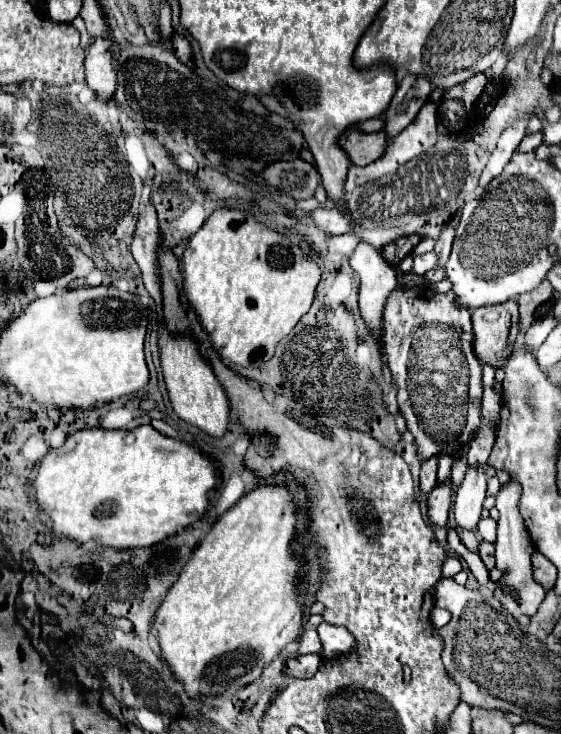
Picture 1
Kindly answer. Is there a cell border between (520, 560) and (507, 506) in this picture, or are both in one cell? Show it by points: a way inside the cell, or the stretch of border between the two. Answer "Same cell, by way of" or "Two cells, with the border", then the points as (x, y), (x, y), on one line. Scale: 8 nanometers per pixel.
Same cell, by way of (515, 536)

